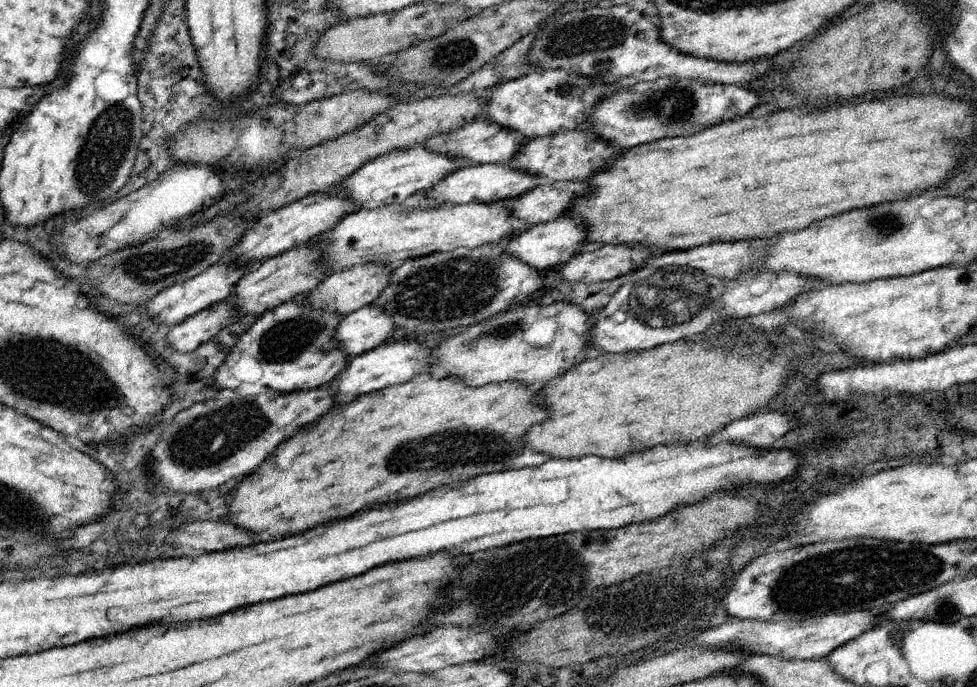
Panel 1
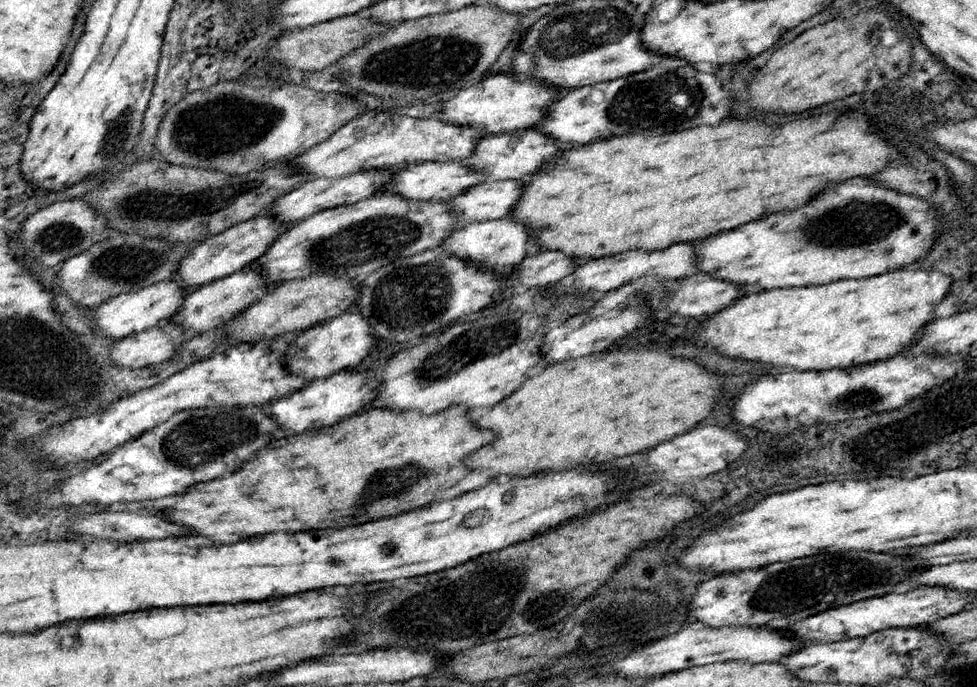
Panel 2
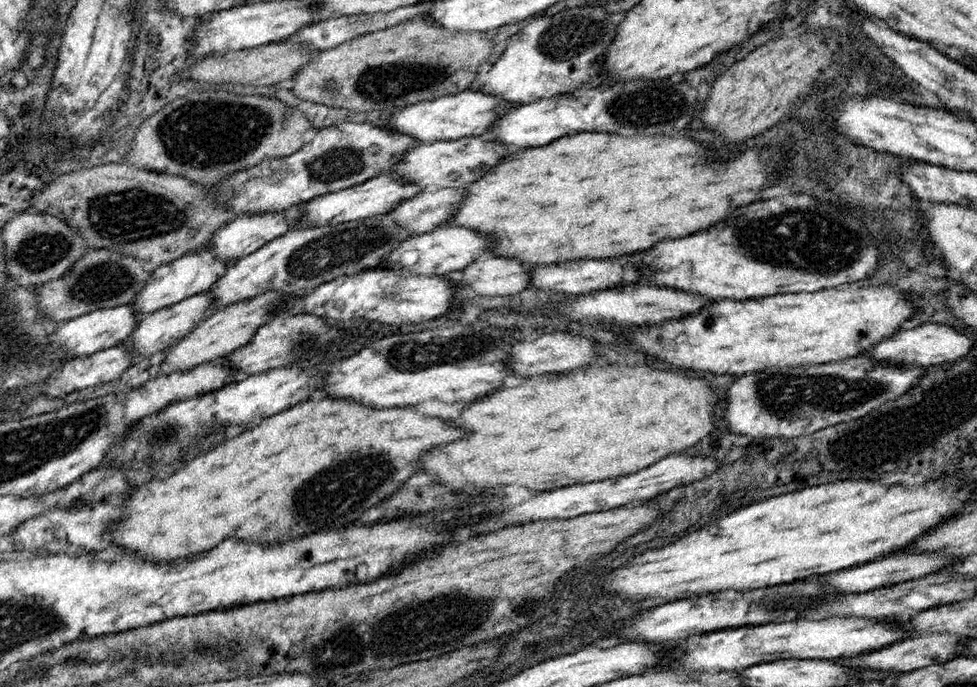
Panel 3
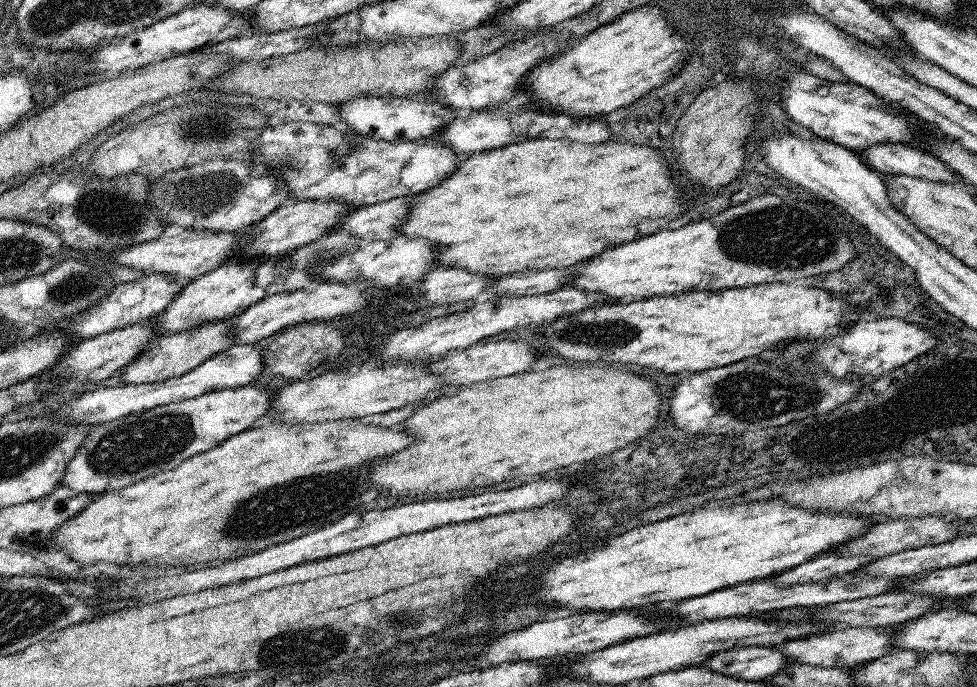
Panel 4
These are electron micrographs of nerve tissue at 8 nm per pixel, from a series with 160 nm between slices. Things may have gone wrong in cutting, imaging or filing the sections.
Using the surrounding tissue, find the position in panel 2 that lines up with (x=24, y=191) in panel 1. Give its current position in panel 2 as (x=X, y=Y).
(x=33, y=184)

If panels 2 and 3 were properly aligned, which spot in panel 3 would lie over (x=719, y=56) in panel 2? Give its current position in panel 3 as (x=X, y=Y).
(x=712, y=55)

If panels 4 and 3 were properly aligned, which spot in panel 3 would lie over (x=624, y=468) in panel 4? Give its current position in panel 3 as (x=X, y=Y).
(x=644, y=478)

